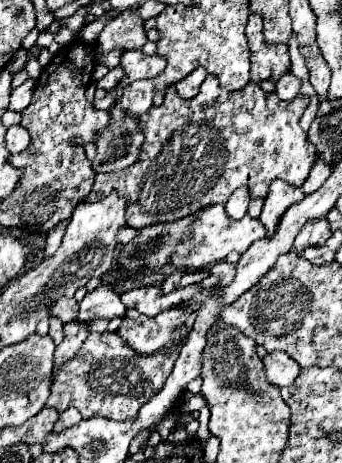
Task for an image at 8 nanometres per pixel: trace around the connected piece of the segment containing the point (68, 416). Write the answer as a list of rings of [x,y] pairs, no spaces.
[[[68,409],[68,411],[62,411],[60,415],[58,415],[58,421],[54,423],[54,429],[56,431],[62,431],[62,429],[68,429],[68,427],[74,427],[74,425],[78,425],[80,423],[80,413],[76,411],[76,409]]]

